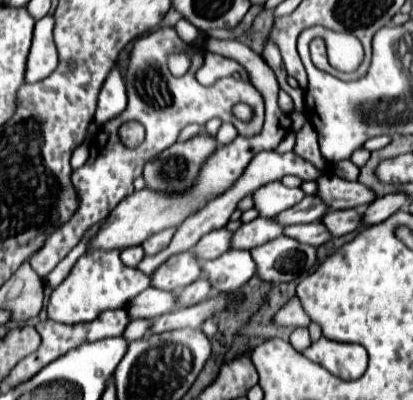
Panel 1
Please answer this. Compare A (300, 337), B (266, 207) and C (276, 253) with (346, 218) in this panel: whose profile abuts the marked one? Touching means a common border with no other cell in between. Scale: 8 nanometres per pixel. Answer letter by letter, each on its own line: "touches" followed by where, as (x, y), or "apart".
A: apart
B: apart
C: apart

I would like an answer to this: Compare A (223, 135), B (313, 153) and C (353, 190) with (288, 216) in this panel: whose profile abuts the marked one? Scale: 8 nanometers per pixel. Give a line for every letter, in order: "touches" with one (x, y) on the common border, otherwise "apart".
A: apart
B: apart
C: touches (324, 201)

